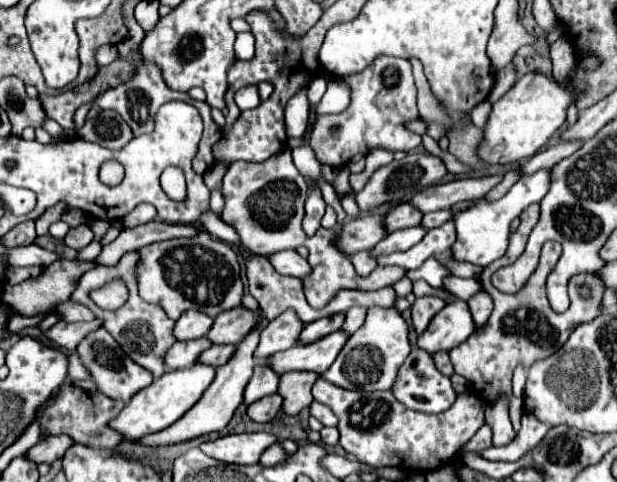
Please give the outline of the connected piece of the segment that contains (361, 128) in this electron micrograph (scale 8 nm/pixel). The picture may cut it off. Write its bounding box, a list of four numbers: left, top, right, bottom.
[309,55,421,169]

